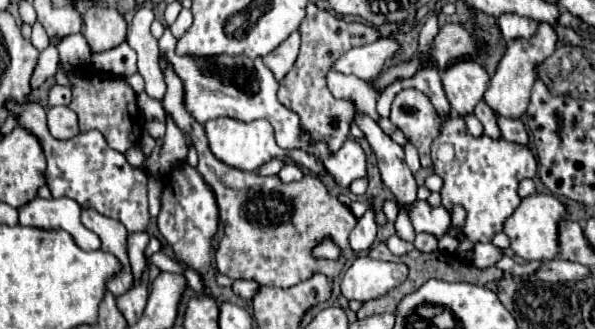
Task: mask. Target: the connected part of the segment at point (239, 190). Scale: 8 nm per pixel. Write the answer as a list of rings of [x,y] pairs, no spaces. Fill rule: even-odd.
[[[161,62],[161,68],[167,82],[163,108],[171,112],[175,124],[183,132],[189,132],[191,142],[199,154],[197,170],[213,190],[219,218],[225,224],[225,232],[215,254],[219,272],[227,274],[233,280],[245,278],[273,288],[291,288],[307,280],[313,272],[323,272],[331,280],[339,276],[345,260],[349,260],[353,254],[353,250],[349,250],[349,232],[357,224],[353,212],[335,196],[331,196],[325,184],[311,172],[305,172],[305,176],[297,182],[283,184],[277,176],[263,178],[257,172],[243,172],[217,160],[207,146],[203,126],[191,118],[183,106],[181,80],[167,68],[165,62]],[[327,236],[331,236],[331,240],[345,252],[343,262],[317,262],[317,258],[311,254],[311,250]]]

